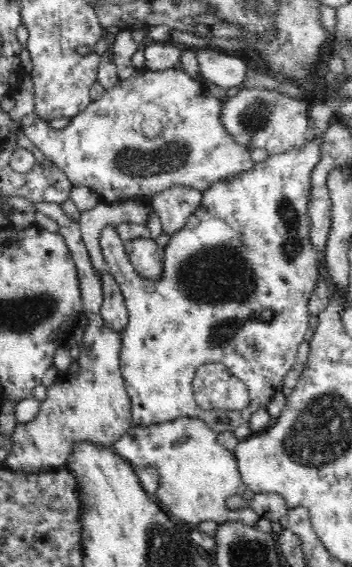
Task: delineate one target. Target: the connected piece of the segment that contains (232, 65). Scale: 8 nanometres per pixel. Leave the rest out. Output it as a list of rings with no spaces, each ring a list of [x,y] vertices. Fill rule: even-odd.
[[[210,47],[197,52],[198,66],[203,78],[221,88],[241,87],[247,76],[245,59],[217,52]]]

